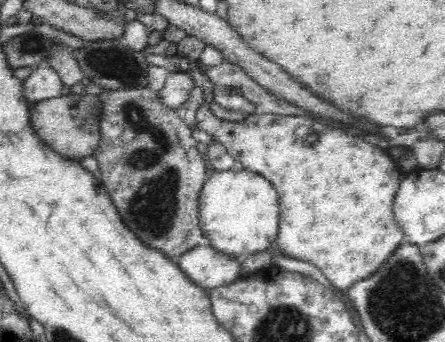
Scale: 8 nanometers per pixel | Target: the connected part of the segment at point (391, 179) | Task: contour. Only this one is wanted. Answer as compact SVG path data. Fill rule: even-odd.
M202 104L196 110L196 128L207 132L209 136L212 136L215 141L223 144L227 149L227 152L236 160L243 164L243 168L249 169L256 173L261 173L267 180L273 183L273 186L277 188L279 196L281 196L281 216L278 226L278 233L276 236L277 246L281 250L283 255L287 257L293 257L297 260L303 260L315 264L317 268L326 276L326 278L333 284L334 288L338 290L349 290L353 284L359 282L359 280L365 280L369 278L373 272L379 270L379 266L383 262L387 262L387 258L399 248L404 238L404 232L395 224L395 218L393 218L393 212L391 212L394 204L394 198L399 188L400 182L403 179L403 174L396 165L396 161L392 159L387 150L383 148L371 146L367 144L362 137L352 135L351 133L326 125L324 122L313 120L309 117L303 116L285 116L277 115L273 113L263 113L257 115L249 115L247 118L241 121L228 121L221 118L217 118L211 108L207 108L207 104Z

